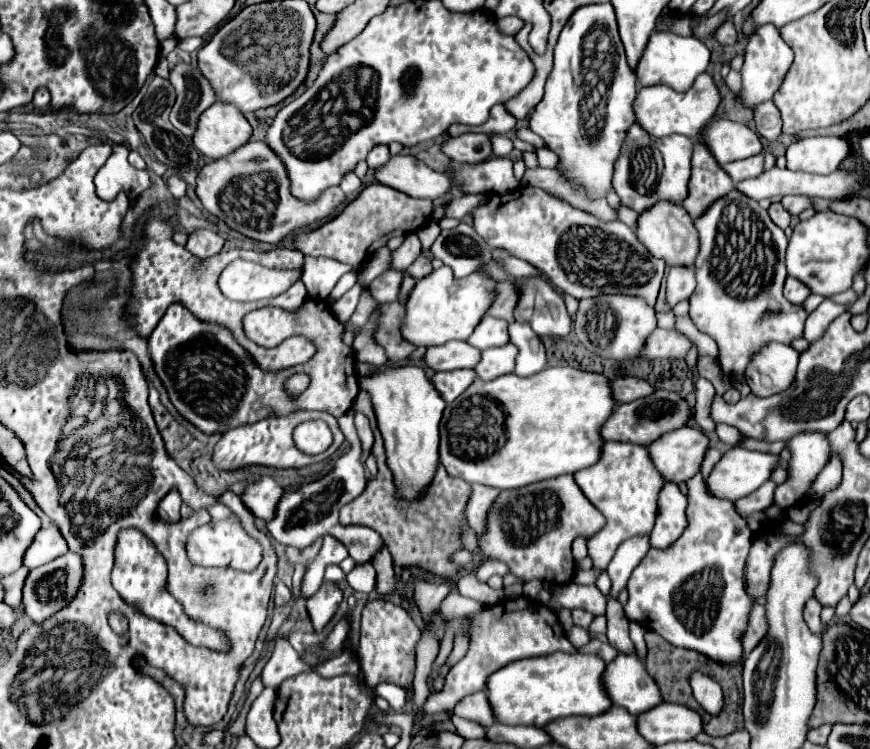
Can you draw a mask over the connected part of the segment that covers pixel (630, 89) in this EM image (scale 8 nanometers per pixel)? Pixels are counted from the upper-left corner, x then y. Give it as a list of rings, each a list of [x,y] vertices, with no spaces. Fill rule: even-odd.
[[[610,3],[580,7],[572,13],[554,49],[554,67],[544,85],[544,99],[530,113],[530,129],[558,155],[556,169],[568,183],[580,185],[588,199],[600,199],[612,191],[614,163],[634,123],[632,97],[638,89],[636,75],[626,61],[614,23],[616,17]],[[582,107],[588,107],[588,111],[604,111],[606,125],[596,141],[590,141],[586,135]]]

